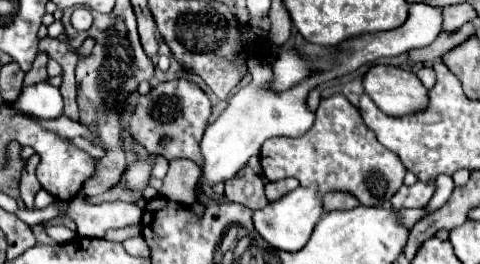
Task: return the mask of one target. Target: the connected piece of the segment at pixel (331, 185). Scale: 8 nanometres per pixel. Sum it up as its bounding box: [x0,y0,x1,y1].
[261,94,407,206]

